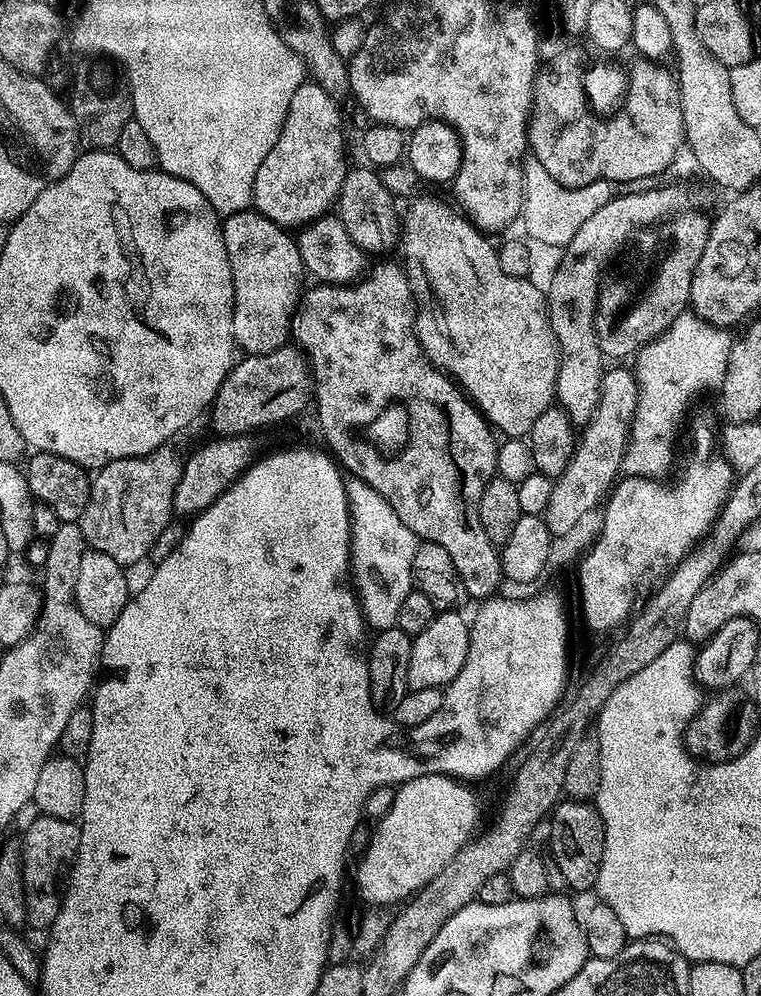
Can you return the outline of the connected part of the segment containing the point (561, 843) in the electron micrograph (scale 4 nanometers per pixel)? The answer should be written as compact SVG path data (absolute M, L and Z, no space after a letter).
M564 798L550 813L552 820L552 848L550 854L562 870L572 892L591 893L596 886L598 870L604 853L604 823L591 803Z

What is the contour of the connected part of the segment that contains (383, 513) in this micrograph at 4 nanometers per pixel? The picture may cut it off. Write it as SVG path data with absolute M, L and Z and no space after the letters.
M352 478L347 481L346 489L348 517L351 520L350 580L354 585L356 598L360 601L360 610L364 613L369 629L395 628L402 601L405 600L406 594L414 591L412 563L418 538L412 533L410 526L406 526L406 522L402 522L402 518L394 514L390 502L386 502L386 498L382 498L382 494L378 494L378 490L374 490L371 484Z

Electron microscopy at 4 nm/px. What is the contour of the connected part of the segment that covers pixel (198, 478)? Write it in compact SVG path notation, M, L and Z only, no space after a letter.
M251 435L223 436L213 438L209 444L204 444L189 460L183 461L184 469L178 478L178 487L174 494L173 511L184 518L192 518L205 512L223 492L257 459L256 444Z

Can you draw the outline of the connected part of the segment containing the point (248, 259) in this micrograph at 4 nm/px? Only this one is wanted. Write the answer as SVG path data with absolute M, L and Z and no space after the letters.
M255 210L223 217L222 227L226 254L230 258L230 274L234 278L234 338L249 356L270 354L290 340L292 315L302 295L300 279L306 276L299 246L285 229Z

